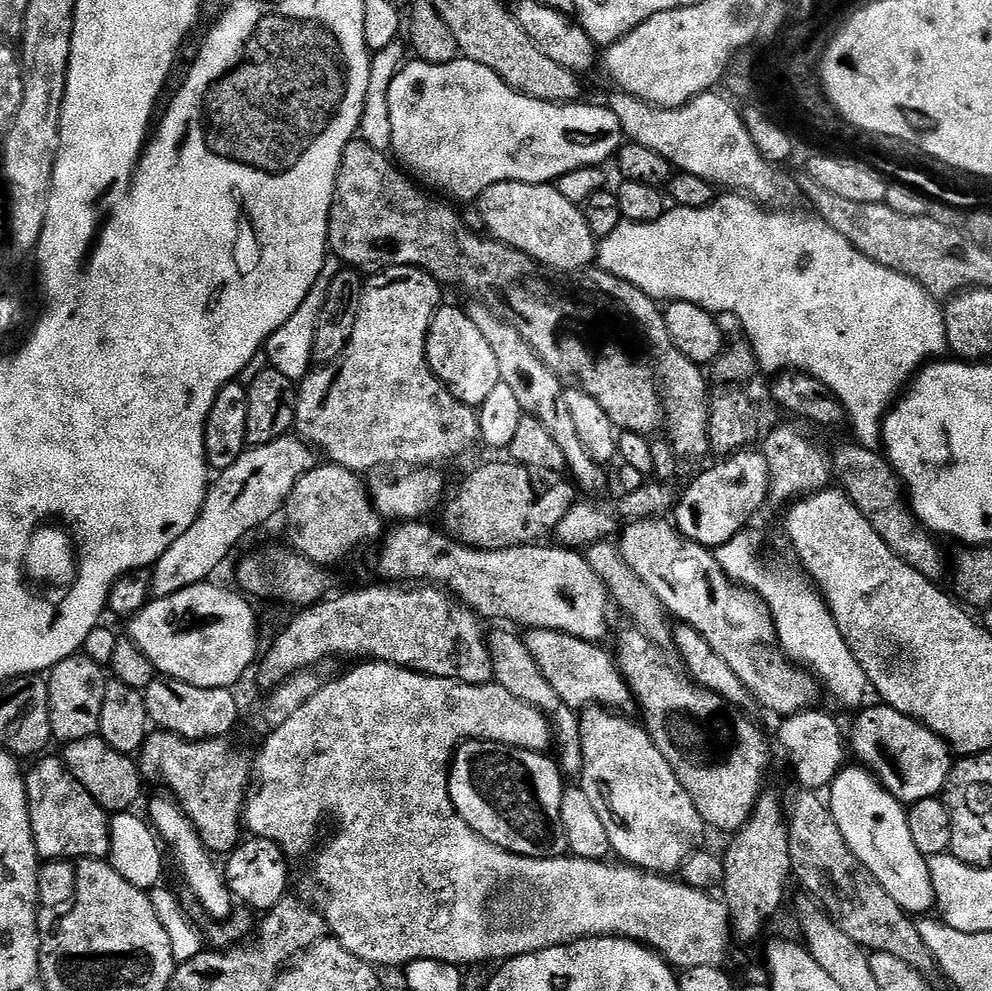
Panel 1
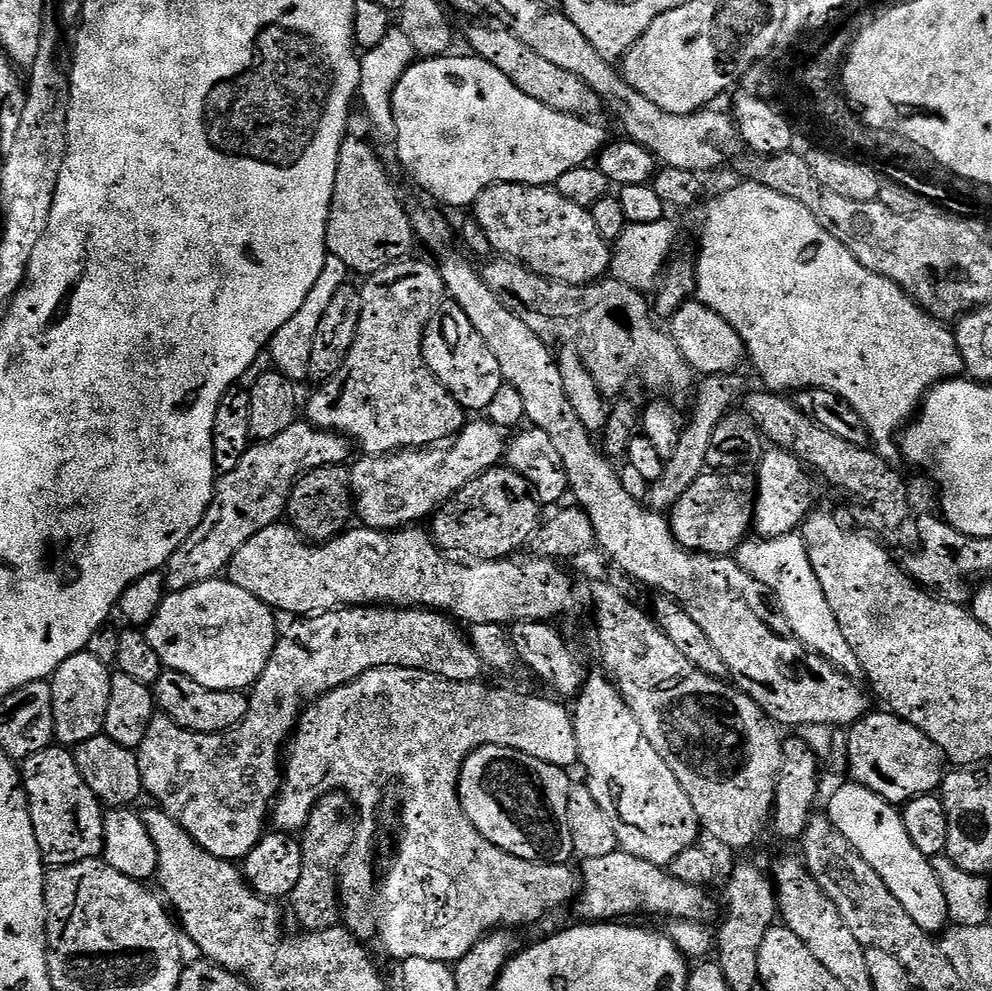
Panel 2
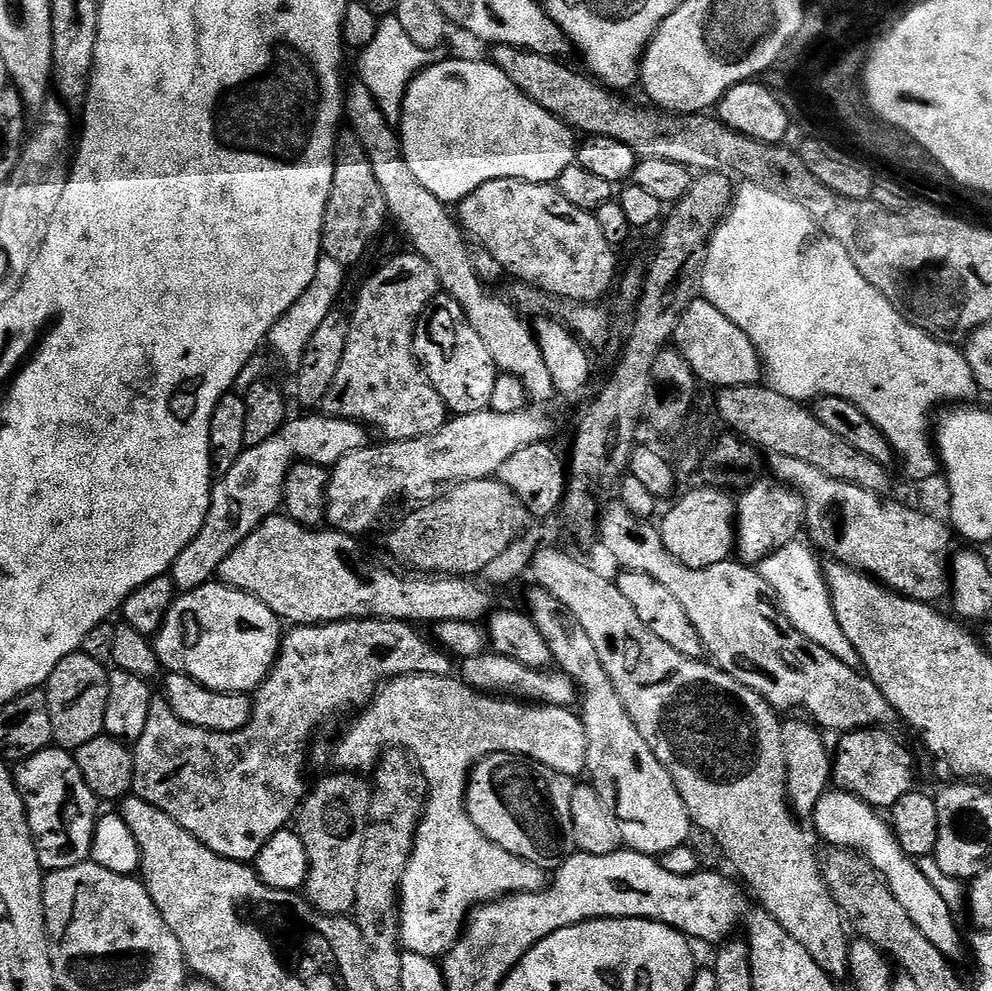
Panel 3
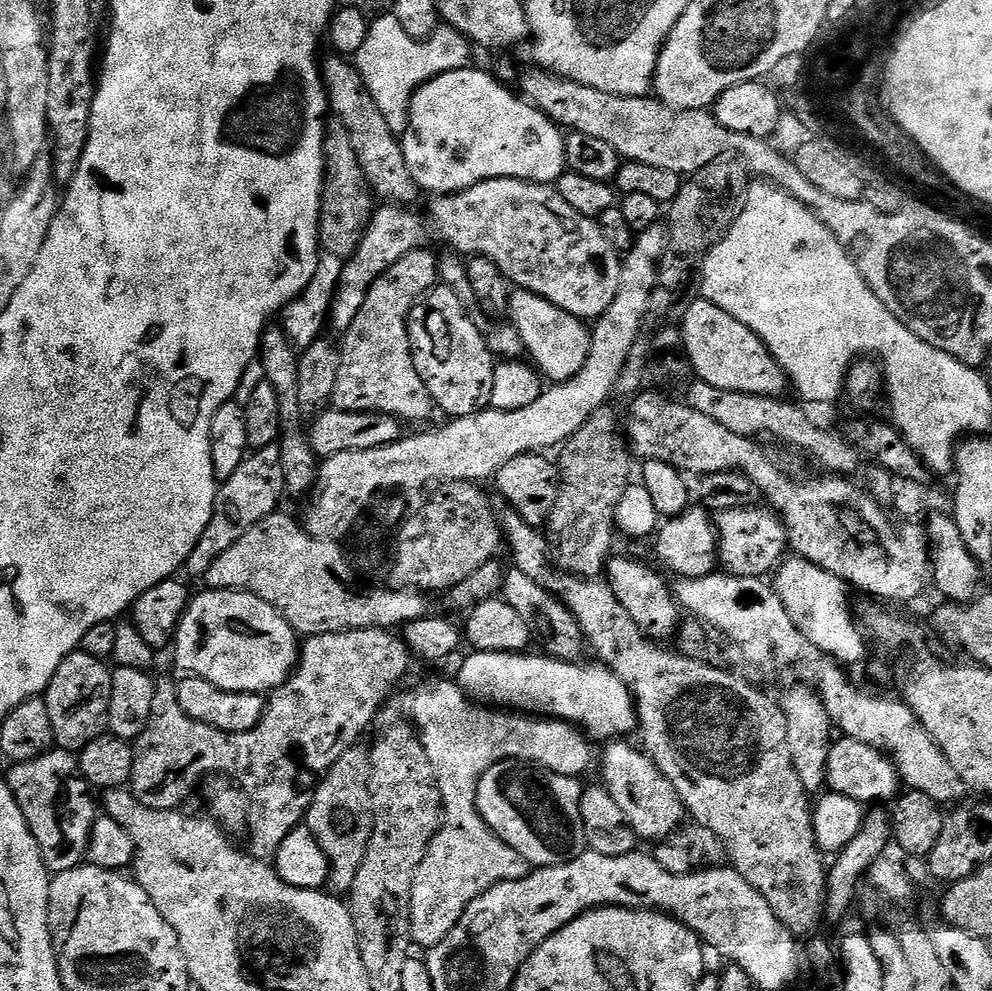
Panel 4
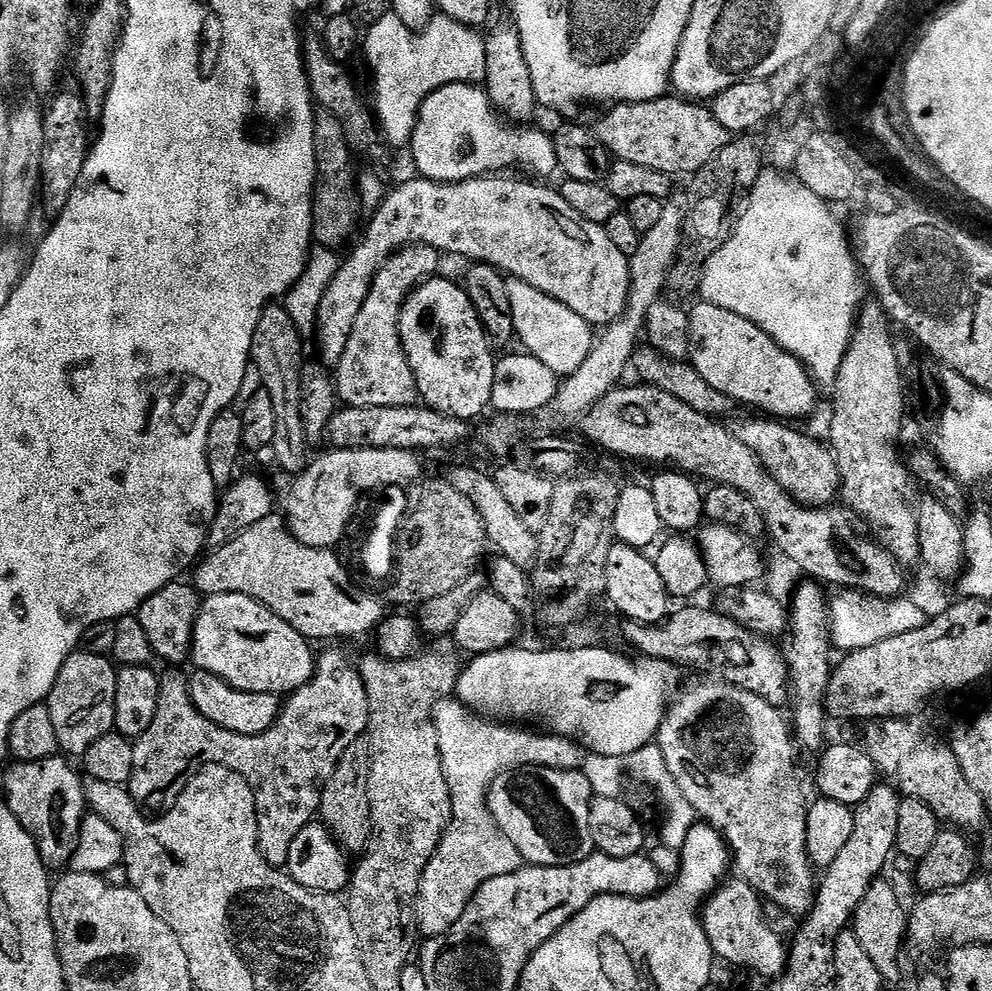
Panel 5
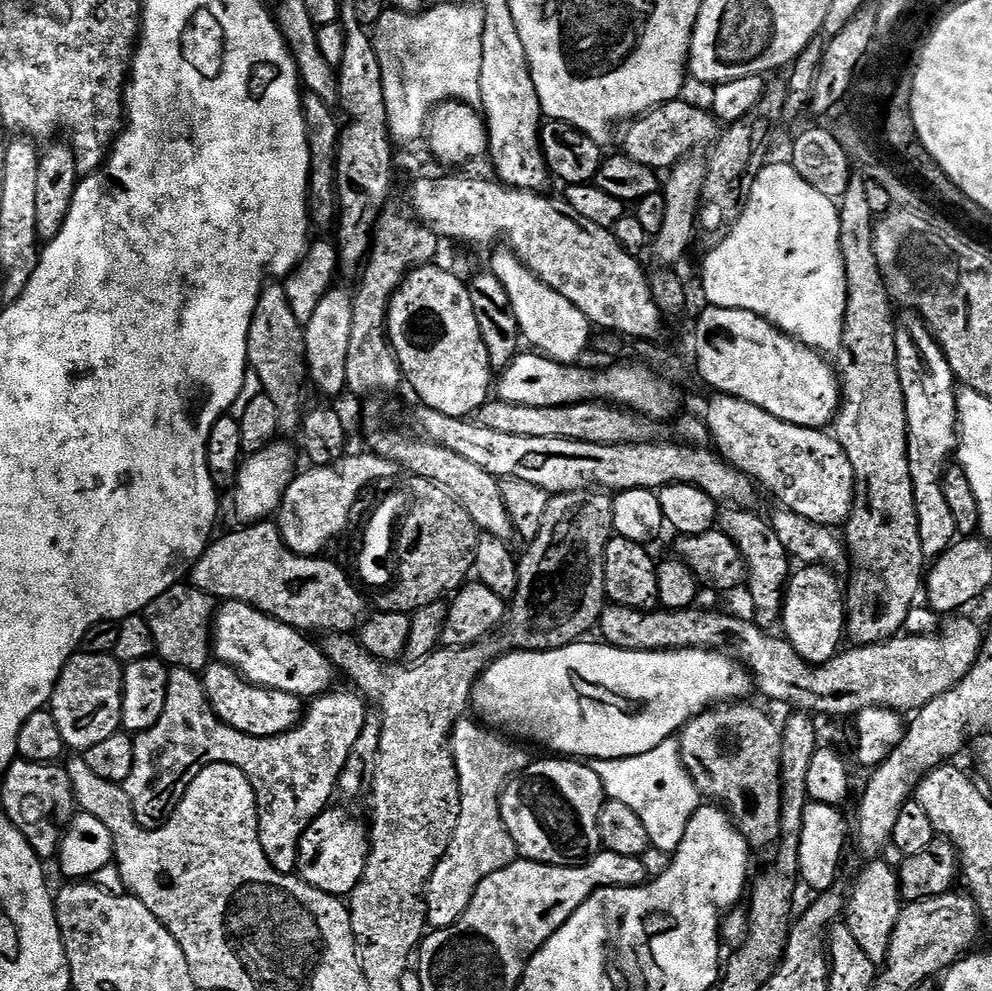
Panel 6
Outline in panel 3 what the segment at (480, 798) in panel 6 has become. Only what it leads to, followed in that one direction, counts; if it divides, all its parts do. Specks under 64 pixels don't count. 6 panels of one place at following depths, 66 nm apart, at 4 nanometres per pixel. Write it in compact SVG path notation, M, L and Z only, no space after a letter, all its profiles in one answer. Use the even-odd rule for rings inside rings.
M393 676L391 680L381 684L377 688L376 695L368 701L363 711L357 715L361 716L345 730L344 737L333 746L333 765L331 767L336 770L347 770L353 774L367 773L367 768L368 771L375 769L382 755L382 749L385 746L399 746L412 757L416 767L420 769L423 775L426 785L426 807L422 813L420 825L416 828L416 841L412 843L412 853L408 859L408 865L400 879L400 894L398 897L400 901L400 942L407 951L433 958L443 957L448 949L456 943L456 939L460 936L461 932L464 931L468 917L481 904L489 904L491 900L500 900L503 896L512 896L515 892L538 892L541 888L545 887L545 869L539 868L534 862L526 862L522 858L518 858L514 854L502 850L502 846L490 842L490 838L486 838L482 834L482 830L478 830L478 826L474 826L466 803L468 777L472 775L472 770L479 760L486 758L490 754L514 754L515 756L522 756L525 760L533 760L535 764L541 764L547 768L555 768L567 776L573 778L579 777L579 772L583 773L587 769L587 740L581 717L575 711L574 713L572 711L573 709L571 707L558 708L555 704L521 702L516 698L497 698L492 694L477 692L476 689L464 683L463 679L453 678L452 676Z

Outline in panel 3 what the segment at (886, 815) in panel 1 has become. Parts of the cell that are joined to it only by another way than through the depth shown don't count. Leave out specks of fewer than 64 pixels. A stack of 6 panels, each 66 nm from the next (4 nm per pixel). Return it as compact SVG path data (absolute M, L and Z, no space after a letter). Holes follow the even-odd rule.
M839 790L829 791L818 802L815 812L812 813L811 823L816 823L814 832L821 841L824 840L832 848L851 850L864 857L868 863L873 864L876 871L888 881L894 898L906 914L910 914L910 922L922 930L922 935L934 942L934 946L950 962L957 962L966 956L966 944L960 941L960 932L956 929L957 917L946 906L939 887L932 885L932 880L919 868L913 857L907 856L898 846L896 836L893 834L889 821L884 820L879 811L870 807L865 800L859 800L849 792Z

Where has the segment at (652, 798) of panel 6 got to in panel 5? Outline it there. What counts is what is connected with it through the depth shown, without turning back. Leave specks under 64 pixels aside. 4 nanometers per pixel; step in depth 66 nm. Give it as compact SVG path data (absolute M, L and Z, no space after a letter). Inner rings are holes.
M650 743L642 750L638 750L634 754L625 757L597 756L595 754L585 755L582 771L585 778L590 782L593 793L596 796L621 797L626 782L624 764L638 779L646 782L660 792L660 800L666 808L660 842L666 846L673 847L674 849L683 849L686 842L686 836L696 823L698 817L696 811L690 806L690 802L686 801L686 796L682 794L682 790L679 789L678 784L674 780L674 776L670 774L666 762L662 758L662 750L660 749L659 743Z

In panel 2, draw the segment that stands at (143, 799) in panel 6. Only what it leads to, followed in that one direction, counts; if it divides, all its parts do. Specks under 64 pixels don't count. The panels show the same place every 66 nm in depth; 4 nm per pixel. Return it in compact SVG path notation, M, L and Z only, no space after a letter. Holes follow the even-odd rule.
M361 606L359 608L335 608L333 612L319 612L316 616L305 616L293 619L292 624L283 625L282 631L277 635L276 648L272 651L272 657L266 662L266 670L256 679L256 683L250 689L250 703L248 712L244 715L244 720L236 725L235 728L226 732L191 732L182 726L178 726L170 717L163 714L153 715L150 726L146 730L146 738L142 738L139 748L135 749L136 769L140 772L140 786L145 793L153 796L155 803L160 811L165 812L171 820L180 828L188 833L188 837L203 850L214 858L229 862L243 862L258 846L258 842L266 835L264 820L269 819L270 805L280 795L280 785L282 783L282 753L290 739L290 733L295 729L300 713L304 711L306 702L319 700L320 697L332 692L336 688L341 688L344 684L349 684L351 680L356 680L366 670L374 670L382 666L394 666L395 668L417 668L423 672L429 672L435 676L441 676L454 682L471 684L481 679L480 672L485 671L483 662L478 658L474 646L469 644L465 629L451 616L442 612L433 612L430 608L394 608L391 606Z

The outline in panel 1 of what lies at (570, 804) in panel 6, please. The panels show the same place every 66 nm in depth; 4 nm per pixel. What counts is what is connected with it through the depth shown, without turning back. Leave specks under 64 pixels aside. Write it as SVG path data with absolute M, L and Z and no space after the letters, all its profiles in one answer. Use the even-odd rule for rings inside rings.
M466 740L456 750L448 774L448 789L456 812L482 838L507 852L530 858L558 858L568 852L562 830L562 794L566 787L562 769L551 755L515 748L489 740Z

